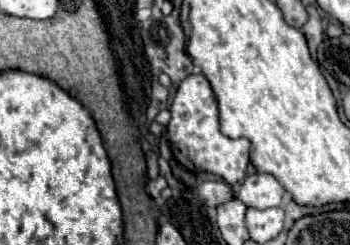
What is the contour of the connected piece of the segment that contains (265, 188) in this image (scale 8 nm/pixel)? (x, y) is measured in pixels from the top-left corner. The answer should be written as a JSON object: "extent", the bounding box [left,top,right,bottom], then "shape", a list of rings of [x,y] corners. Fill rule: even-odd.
{"extent":[237,173,285,209],"shape":[[[269,173],[249,175],[237,193],[237,197],[247,207],[257,207],[257,209],[279,207],[283,201],[283,195],[285,195],[283,185]]]}

